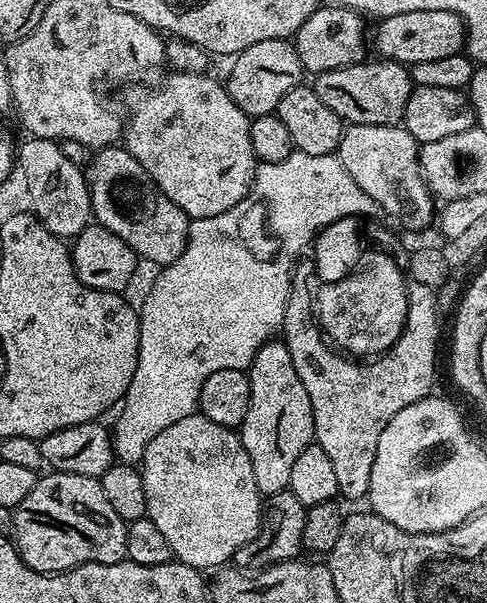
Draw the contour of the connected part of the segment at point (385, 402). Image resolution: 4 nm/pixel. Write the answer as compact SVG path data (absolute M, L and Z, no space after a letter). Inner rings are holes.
M299 274L292 279L283 318L283 343L287 350L291 350L295 370L299 370L299 378L307 390L307 398L311 398L315 443L327 453L327 458L331 461L338 493L349 500L364 501L371 486L371 466L375 466L375 446L379 446L379 434L387 430L387 422L391 422L391 418L395 418L395 414L399 414L403 406L411 406L411 402L419 402L434 391L437 339L441 336L441 324L437 321L438 293L431 288L410 291L409 309L401 336L384 353L368 362L346 358L335 350L318 323L317 313L314 311L314 293L313 285L311 286L307 277Z

